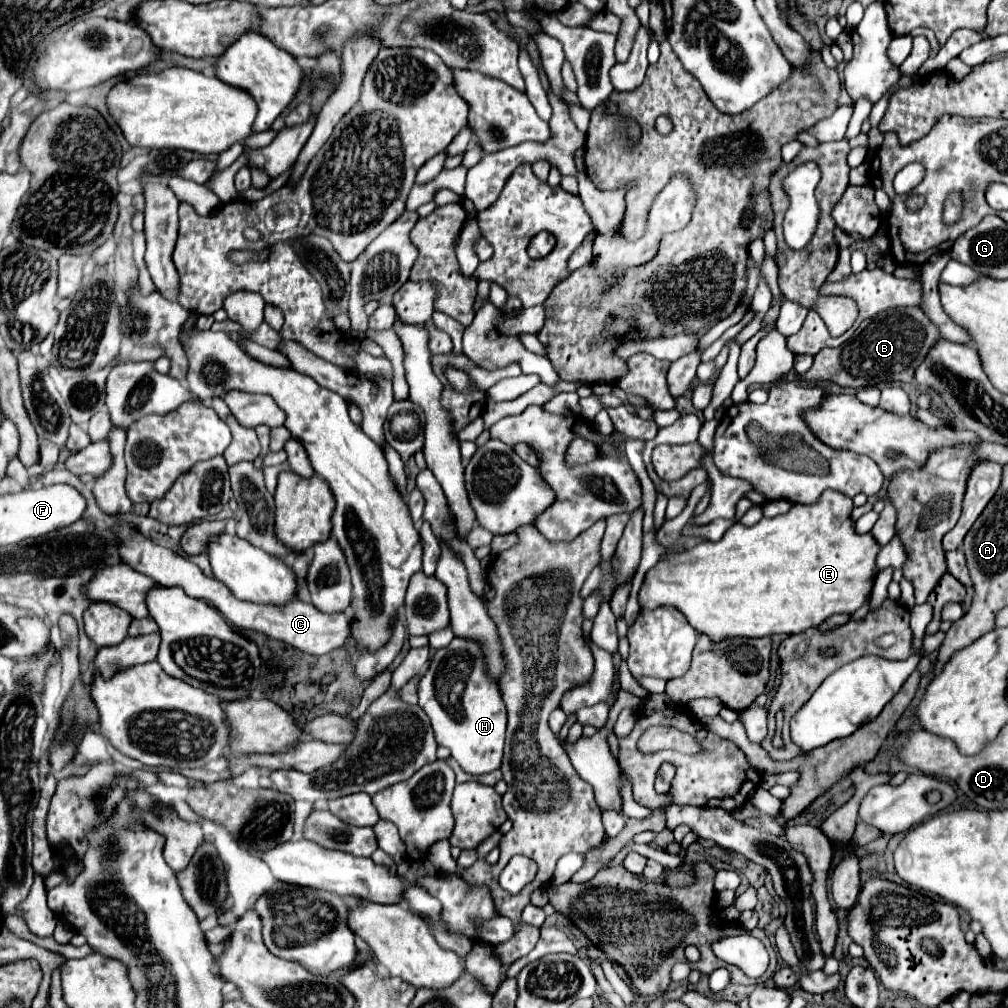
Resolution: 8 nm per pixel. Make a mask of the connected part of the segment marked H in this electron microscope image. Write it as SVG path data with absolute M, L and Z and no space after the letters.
M455 637L447 647L437 649L429 669L417 683L419 707L431 719L435 739L451 751L451 757L469 775L485 775L501 767L507 711L499 687L485 675L485 653L479 641Z

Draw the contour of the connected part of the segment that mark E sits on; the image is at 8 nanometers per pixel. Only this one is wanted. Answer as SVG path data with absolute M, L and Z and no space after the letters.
M825 491L821 495L821 501L815 505L793 505L789 513L785 515L777 515L773 519L761 519L757 525L753 527L745 527L741 523L735 523L721 541L703 541L693 549L687 549L683 553L677 555L669 555L665 561L659 561L645 577L641 593L639 593L639 603L641 607L647 609L655 609L661 605L673 605L677 607L687 621L697 629L697 633L705 633L709 635L713 641L721 641L725 637L765 637L765 635L775 635L775 633L785 633L785 635L793 635L793 633L801 633L809 627L817 627L819 623L823 623L829 615L833 613L853 613L859 607L863 607L867 603L867 597L873 591L873 581L879 573L875 559L877 553L881 551L881 545L873 539L871 533L863 533L859 535L855 531L855 521L851 519L851 509L853 509L853 501L837 491Z

